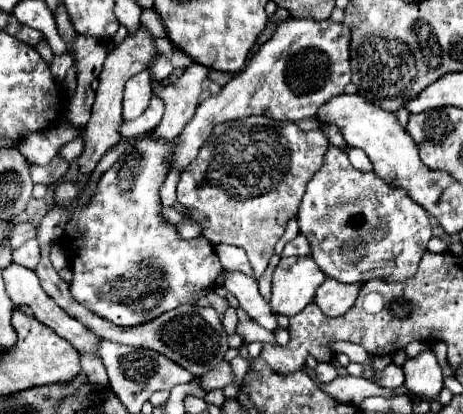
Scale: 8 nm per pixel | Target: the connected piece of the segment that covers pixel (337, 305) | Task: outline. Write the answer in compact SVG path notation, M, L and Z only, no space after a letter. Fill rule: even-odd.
M327 277L325 283L315 293L315 303L327 317L339 317L345 315L347 309L355 303L359 297L361 283L341 283L333 281L333 277Z

